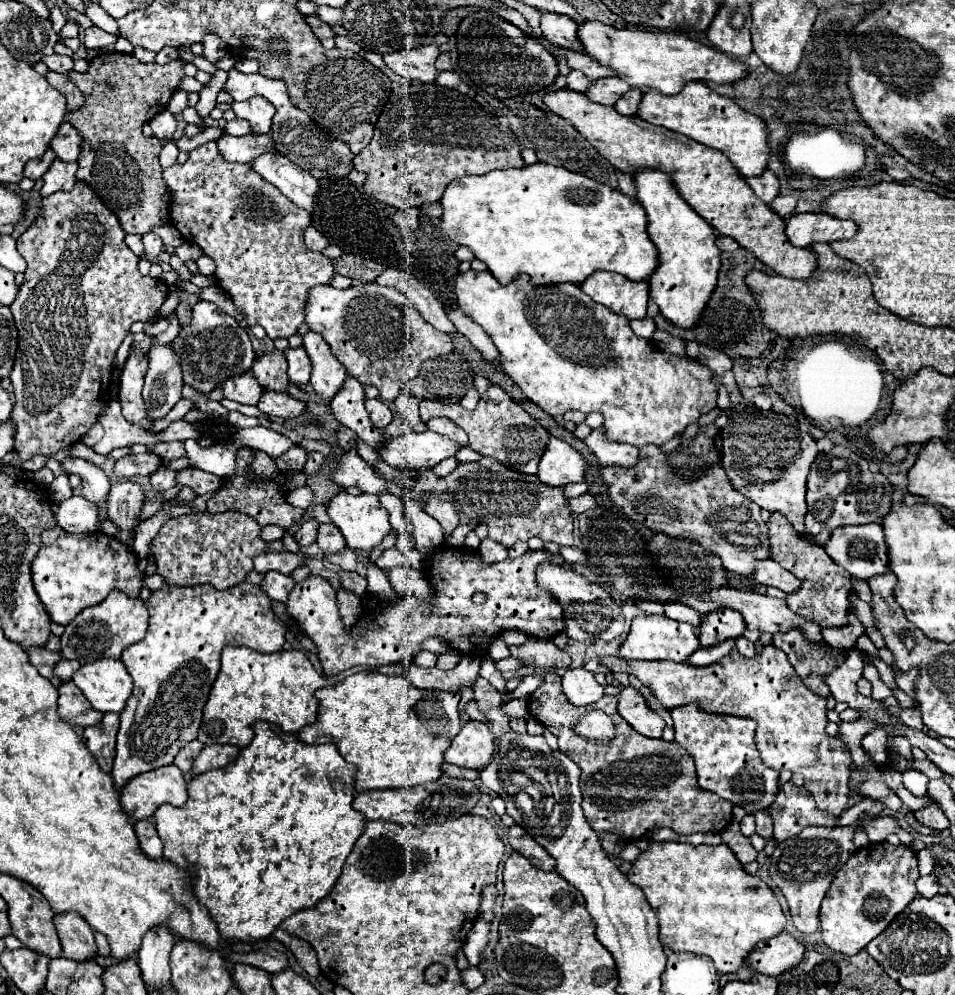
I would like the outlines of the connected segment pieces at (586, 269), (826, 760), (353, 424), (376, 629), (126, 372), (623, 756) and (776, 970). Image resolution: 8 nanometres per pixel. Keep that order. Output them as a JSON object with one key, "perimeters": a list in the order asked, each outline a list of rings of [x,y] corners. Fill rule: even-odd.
{"perimeters":[[[[536,163],[536,165],[530,165],[530,167],[522,167],[522,169],[502,169],[502,171],[488,171],[484,175],[462,177],[462,179],[456,179],[448,185],[440,203],[444,207],[442,231],[452,241],[470,247],[476,253],[476,259],[484,261],[488,265],[488,271],[492,271],[492,275],[496,275],[496,279],[500,279],[500,283],[512,281],[518,273],[528,273],[532,277],[532,285],[552,285],[552,283],[566,283],[566,281],[580,285],[594,271],[600,271],[600,269],[620,273],[620,275],[628,277],[630,281],[644,281],[644,279],[650,279],[650,275],[658,267],[658,251],[656,251],[656,245],[652,243],[652,239],[648,237],[648,231],[646,231],[648,219],[646,219],[646,211],[644,211],[642,203],[636,197],[628,197],[628,195],[624,195],[622,191],[618,191],[610,185],[598,183],[598,181],[594,181],[594,179],[582,175],[582,173],[572,173],[564,167],[554,167],[554,165],[548,165],[548,163]]],[[[774,645],[764,647],[752,659],[746,659],[736,651],[732,655],[722,657],[718,663],[708,665],[708,667],[696,667],[696,665],[690,665],[688,661],[682,661],[682,663],[676,663],[676,661],[644,663],[644,661],[640,661],[640,663],[636,663],[636,661],[624,661],[624,659],[618,659],[618,657],[602,657],[602,663],[612,671],[636,675],[646,687],[650,687],[650,691],[656,695],[656,699],[660,701],[660,705],[664,709],[674,709],[674,707],[680,707],[680,705],[696,703],[702,711],[708,711],[708,713],[736,715],[736,717],[754,719],[756,721],[756,747],[760,751],[760,757],[762,757],[764,765],[768,765],[776,771],[790,769],[794,773],[802,773],[804,779],[806,779],[804,789],[816,799],[816,805],[822,811],[828,811],[828,813],[838,817],[848,807],[848,803],[850,803],[848,777],[850,777],[850,763],[852,763],[850,751],[846,749],[846,745],[842,741],[838,741],[836,737],[826,735],[826,731],[824,731],[824,727],[828,723],[828,719],[826,719],[826,699],[816,695],[814,691],[810,691],[802,683],[798,673],[788,663],[784,651],[776,649]]],[[[348,377],[344,391],[340,391],[340,395],[336,395],[336,399],[332,401],[332,413],[338,423],[352,429],[358,439],[362,439],[374,451],[384,445],[384,431],[374,427],[374,423],[370,421],[368,411],[364,407],[364,387],[358,383],[358,379]]],[[[446,541],[438,547],[440,551],[434,551],[432,555],[426,557],[424,569],[428,571],[426,579],[434,591],[434,599],[428,601],[420,601],[416,597],[402,597],[402,599],[394,599],[394,601],[382,601],[380,597],[372,595],[372,593],[364,593],[362,595],[362,609],[364,613],[370,617],[370,627],[366,629],[364,635],[360,635],[358,639],[354,639],[352,627],[342,625],[342,617],[338,613],[338,605],[336,605],[336,591],[332,589],[332,585],[322,579],[322,577],[310,577],[302,583],[296,583],[292,595],[288,597],[288,613],[298,621],[298,625],[302,627],[302,631],[312,639],[314,645],[318,647],[318,657],[320,657],[320,665],[324,669],[326,677],[334,677],[354,665],[372,665],[372,667],[380,667],[380,665],[392,665],[392,663],[410,663],[420,651],[422,651],[422,643],[428,637],[438,637],[446,643],[450,643],[460,655],[468,655],[468,657],[484,657],[488,653],[488,645],[498,639],[504,631],[522,631],[530,637],[540,637],[540,639],[554,639],[558,633],[564,631],[564,615],[560,609],[560,603],[556,601],[556,597],[548,591],[544,591],[542,587],[536,585],[536,567],[542,563],[552,563],[552,565],[564,565],[566,561],[560,555],[552,555],[546,549],[538,549],[538,551],[526,551],[522,557],[518,559],[504,559],[500,563],[494,565],[486,565],[482,561],[482,557],[476,551],[456,551],[456,547],[450,547]],[[476,591],[482,591],[486,595],[486,603],[484,605],[474,605],[472,603],[472,595]]],[[[132,347],[130,357],[120,375],[118,401],[122,405],[122,415],[126,421],[150,429],[152,423],[148,423],[148,419],[144,419],[146,407],[142,401],[142,385],[144,385],[146,369],[148,369],[148,355]]],[[[548,671],[542,685],[528,697],[528,711],[538,723],[558,737],[560,751],[582,767],[582,809],[594,831],[613,832],[634,840],[645,836],[648,829],[656,825],[670,827],[678,835],[708,831],[720,833],[730,825],[732,803],[704,791],[698,785],[692,757],[674,741],[668,743],[662,739],[644,739],[642,735],[636,735],[636,731],[632,731],[632,727],[620,719],[616,711],[616,697],[604,695],[600,701],[586,707],[570,705],[562,691],[560,675]],[[594,709],[604,711],[616,725],[616,737],[608,747],[590,745],[572,733],[574,723]]],[[[782,931],[770,939],[756,943],[756,947],[746,957],[746,965],[756,973],[778,977],[802,959],[804,945],[800,945],[790,933]]]]}

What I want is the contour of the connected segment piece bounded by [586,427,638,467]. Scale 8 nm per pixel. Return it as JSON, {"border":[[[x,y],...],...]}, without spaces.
{"border":[[[594,429],[586,437],[586,445],[590,451],[598,457],[600,465],[622,465],[622,467],[634,467],[638,463],[638,447],[614,443],[606,437],[604,429]]]}

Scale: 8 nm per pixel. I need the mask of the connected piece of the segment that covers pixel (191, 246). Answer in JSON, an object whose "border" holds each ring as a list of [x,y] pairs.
{"border":[[[184,242],[182,245],[175,248],[175,254],[185,263],[190,260],[196,261],[203,252],[195,243]]]}

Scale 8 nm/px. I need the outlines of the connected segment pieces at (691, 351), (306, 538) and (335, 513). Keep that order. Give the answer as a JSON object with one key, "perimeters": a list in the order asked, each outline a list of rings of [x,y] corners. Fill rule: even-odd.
{"perimeters":[[[[688,341],[688,343],[686,343],[686,355],[692,357],[692,359],[698,359],[698,361],[704,363],[706,367],[710,367],[716,375],[722,375],[722,373],[730,371],[732,365],[734,365],[732,359],[726,357],[724,353],[714,351],[714,349],[710,349],[710,347],[706,347],[706,345],[700,345],[700,343],[696,343],[696,341]]],[[[308,519],[304,525],[300,525],[300,529],[294,533],[294,541],[298,543],[298,547],[308,547],[310,543],[314,543],[316,529],[318,529],[318,521],[314,519]]],[[[340,491],[338,495],[334,495],[328,503],[328,515],[332,519],[332,523],[340,529],[340,533],[346,539],[346,545],[350,549],[362,549],[366,553],[370,553],[374,547],[378,547],[384,539],[384,535],[388,535],[392,531],[392,525],[388,521],[388,513],[386,509],[380,505],[376,495],[350,495],[346,491]]]]}

